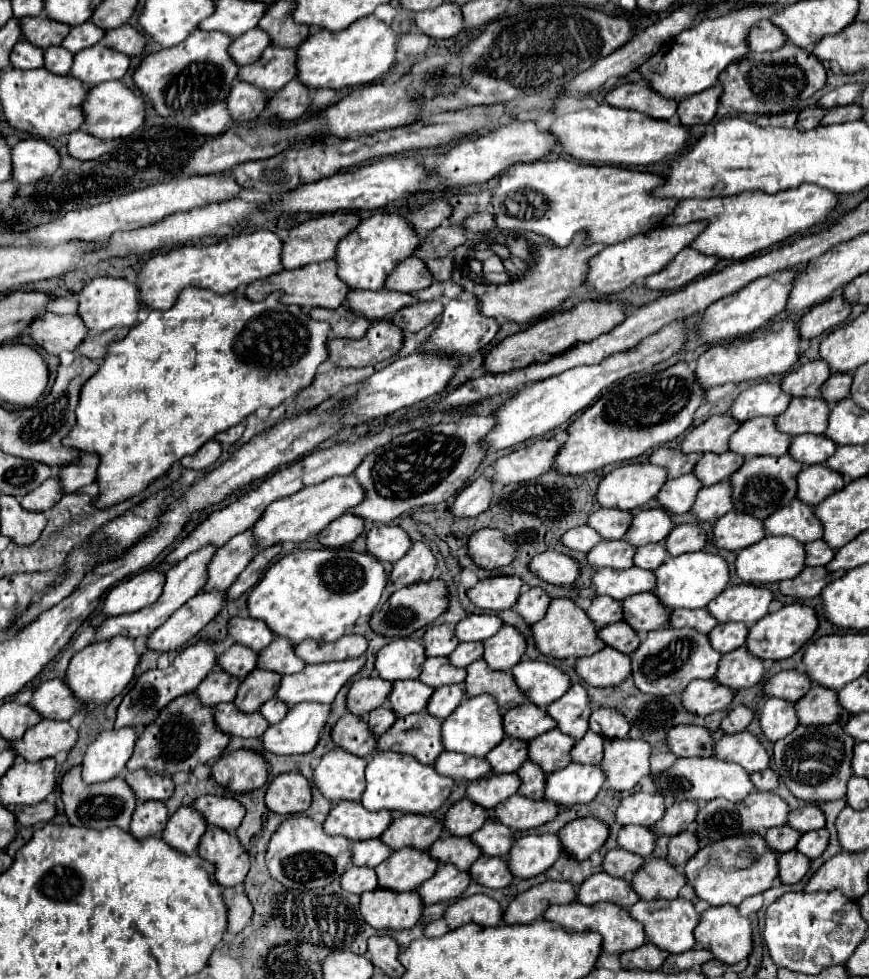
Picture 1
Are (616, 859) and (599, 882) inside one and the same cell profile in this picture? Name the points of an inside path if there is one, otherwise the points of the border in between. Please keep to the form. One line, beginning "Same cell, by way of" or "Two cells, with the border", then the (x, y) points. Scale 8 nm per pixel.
Two cells, with the border (600, 869), (603, 869), (608, 875), (611, 875), (612, 877), (628, 879)

